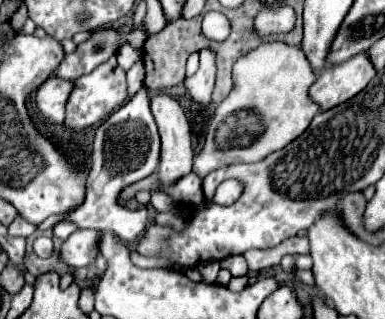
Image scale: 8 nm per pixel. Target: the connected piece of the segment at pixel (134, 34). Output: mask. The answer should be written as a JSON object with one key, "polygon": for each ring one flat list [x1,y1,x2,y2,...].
{"polygon":[[141,23,137,29,131,29,127,33,127,43,133,45,133,47,141,47,145,43,145,39,147,39,147,27,145,27,145,23]]}

